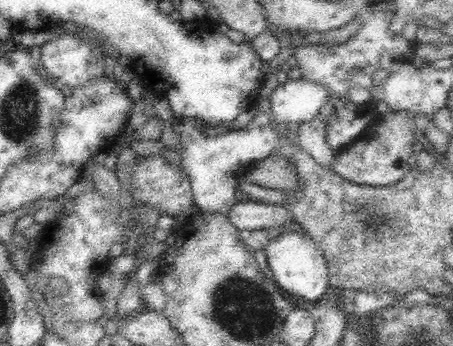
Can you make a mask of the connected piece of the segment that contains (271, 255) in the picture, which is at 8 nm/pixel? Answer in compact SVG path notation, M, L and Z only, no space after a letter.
M282 229L280 235L268 243L265 252L270 276L286 295L302 297L306 301L318 301L328 291L327 261L322 250L308 234L299 229Z

